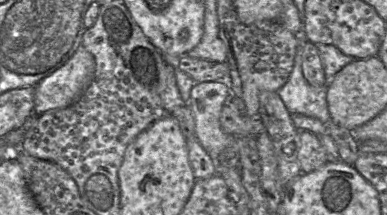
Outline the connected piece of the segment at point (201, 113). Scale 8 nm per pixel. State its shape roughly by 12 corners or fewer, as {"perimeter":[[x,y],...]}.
{"perimeter":[[196,82],[196,138],[214,162],[237,137],[220,124],[228,82]]}

